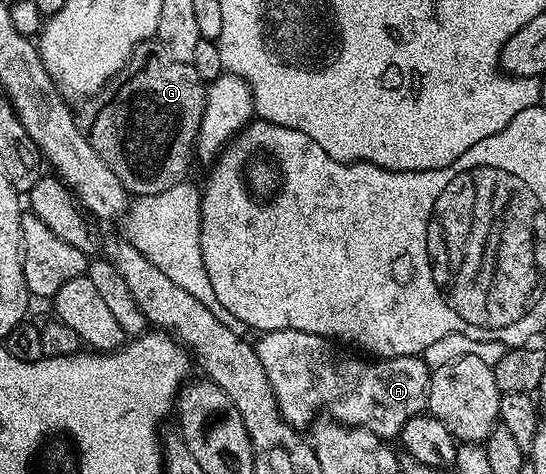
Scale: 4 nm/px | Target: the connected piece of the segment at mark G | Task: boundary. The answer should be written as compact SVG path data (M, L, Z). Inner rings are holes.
M161 56L150 62L139 74L134 74L118 90L118 95L99 112L88 129L92 148L108 164L112 172L124 184L131 195L159 194L183 181L190 170L190 161L196 158L200 122L206 107L207 83L196 76L196 68L188 62L176 62L169 56Z

